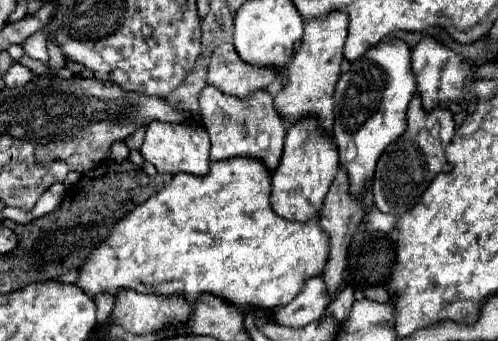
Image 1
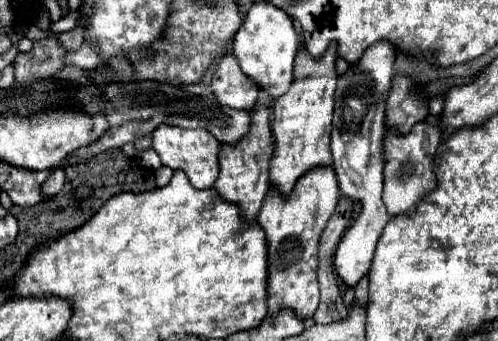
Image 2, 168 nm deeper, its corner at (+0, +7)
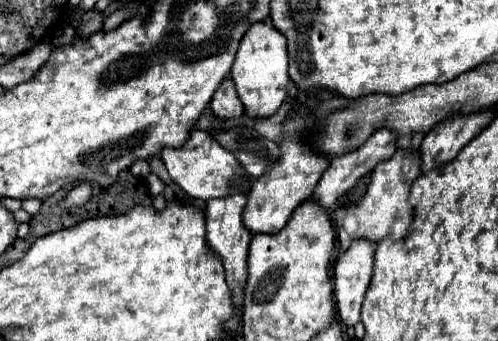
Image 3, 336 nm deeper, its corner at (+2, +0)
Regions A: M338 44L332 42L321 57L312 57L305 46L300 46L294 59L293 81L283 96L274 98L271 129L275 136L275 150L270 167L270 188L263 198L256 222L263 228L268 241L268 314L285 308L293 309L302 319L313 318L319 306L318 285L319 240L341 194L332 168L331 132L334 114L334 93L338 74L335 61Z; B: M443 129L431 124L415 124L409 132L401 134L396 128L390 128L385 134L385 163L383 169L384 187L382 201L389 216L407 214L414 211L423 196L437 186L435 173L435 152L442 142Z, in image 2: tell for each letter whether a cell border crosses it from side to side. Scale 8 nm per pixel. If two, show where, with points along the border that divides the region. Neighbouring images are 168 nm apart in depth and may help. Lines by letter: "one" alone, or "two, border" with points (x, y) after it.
A: two, border (331, 166), (315, 166), (307, 170), (287, 193), (283, 193), (274, 184), (270, 184)
B: one

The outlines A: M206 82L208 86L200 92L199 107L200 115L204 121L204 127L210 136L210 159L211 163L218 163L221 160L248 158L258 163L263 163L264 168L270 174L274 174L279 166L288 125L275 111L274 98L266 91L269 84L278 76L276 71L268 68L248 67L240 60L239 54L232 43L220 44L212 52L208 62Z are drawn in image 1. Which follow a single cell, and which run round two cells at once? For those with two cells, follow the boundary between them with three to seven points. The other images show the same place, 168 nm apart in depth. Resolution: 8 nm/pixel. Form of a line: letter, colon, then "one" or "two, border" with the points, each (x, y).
A: two, border (208, 85), (216, 87), (223, 94), (240, 99), (248, 98), (255, 91), (265, 90)

